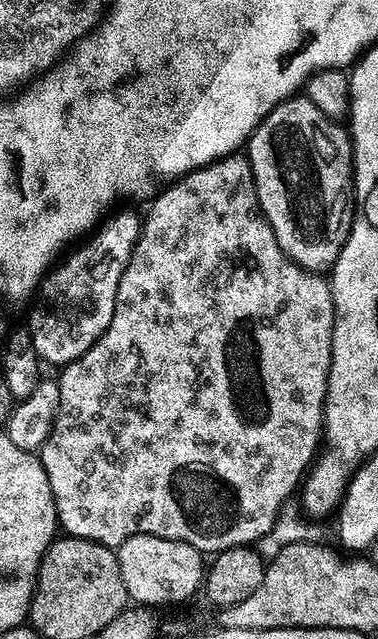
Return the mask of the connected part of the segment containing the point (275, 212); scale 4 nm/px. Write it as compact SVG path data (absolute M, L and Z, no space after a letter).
M296 94L289 100L282 100L256 126L255 133L253 133L251 139L245 145L245 155L253 170L255 189L259 199L259 211L262 212L265 219L269 222L269 226L281 246L281 250L294 264L298 264L299 267L307 269L312 274L323 274L334 268L341 250L347 244L347 235L351 232L351 223L355 220L355 166L351 154L351 138L348 129L342 123L330 120L325 114L321 114L321 110L317 110L317 106L313 106L313 102L308 100L306 95Z

